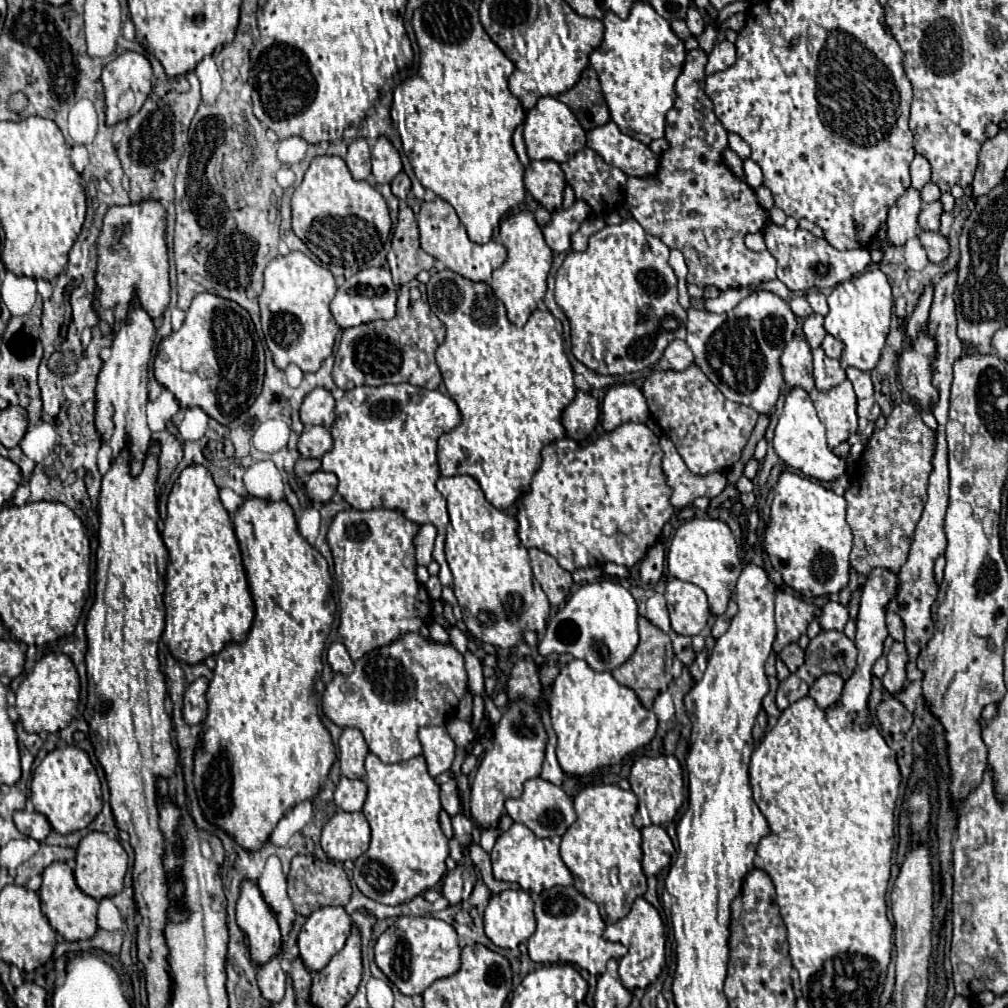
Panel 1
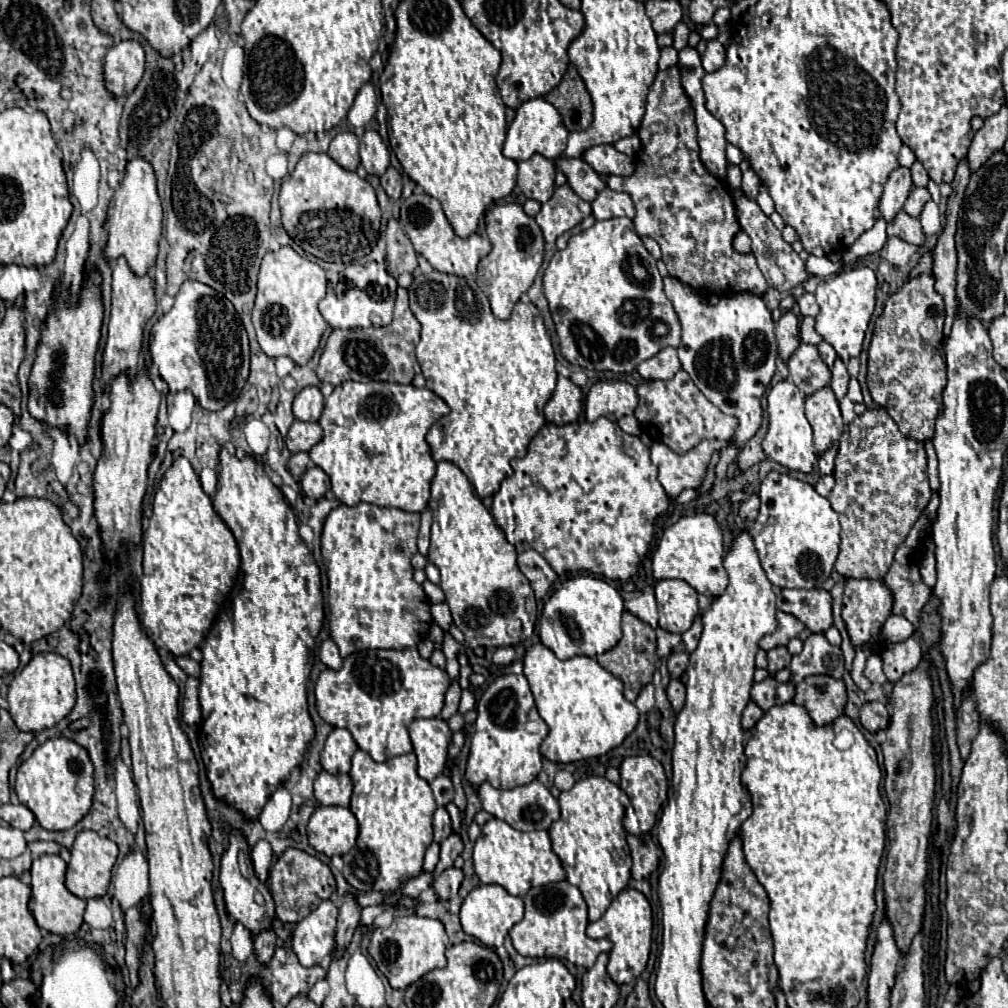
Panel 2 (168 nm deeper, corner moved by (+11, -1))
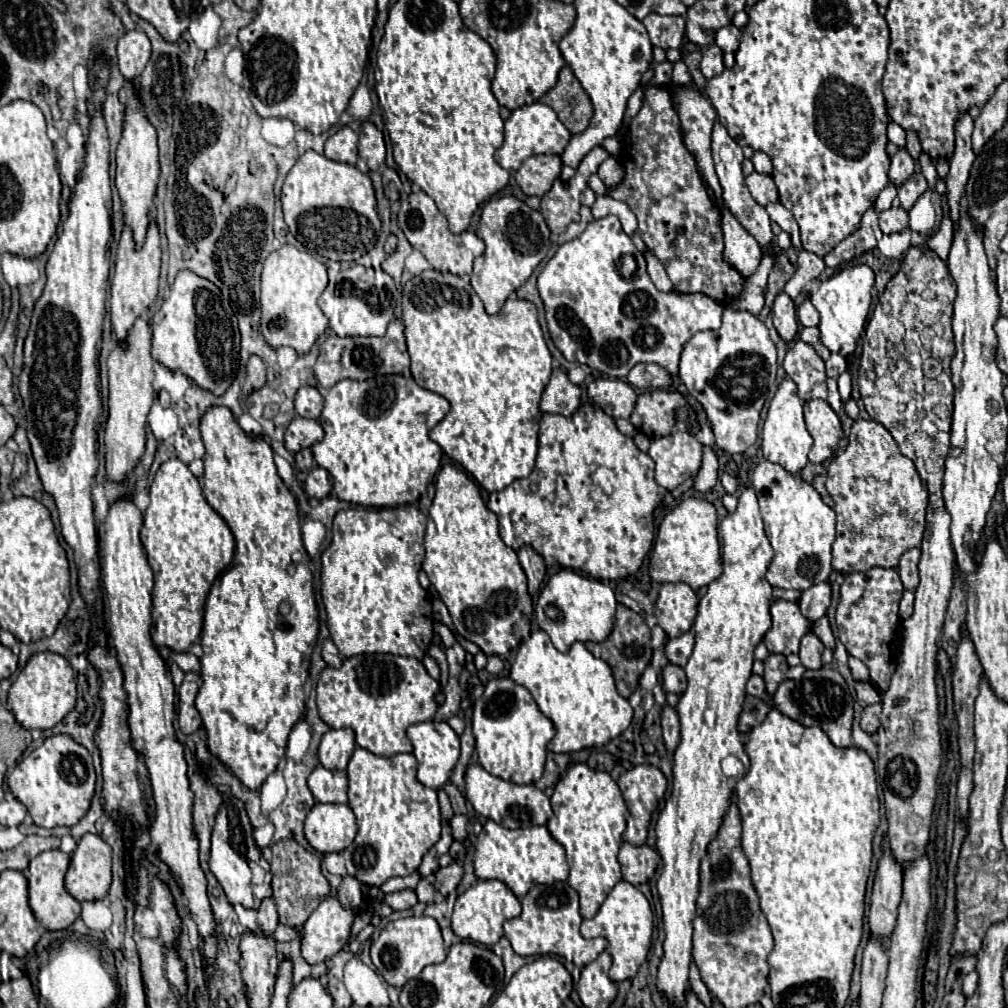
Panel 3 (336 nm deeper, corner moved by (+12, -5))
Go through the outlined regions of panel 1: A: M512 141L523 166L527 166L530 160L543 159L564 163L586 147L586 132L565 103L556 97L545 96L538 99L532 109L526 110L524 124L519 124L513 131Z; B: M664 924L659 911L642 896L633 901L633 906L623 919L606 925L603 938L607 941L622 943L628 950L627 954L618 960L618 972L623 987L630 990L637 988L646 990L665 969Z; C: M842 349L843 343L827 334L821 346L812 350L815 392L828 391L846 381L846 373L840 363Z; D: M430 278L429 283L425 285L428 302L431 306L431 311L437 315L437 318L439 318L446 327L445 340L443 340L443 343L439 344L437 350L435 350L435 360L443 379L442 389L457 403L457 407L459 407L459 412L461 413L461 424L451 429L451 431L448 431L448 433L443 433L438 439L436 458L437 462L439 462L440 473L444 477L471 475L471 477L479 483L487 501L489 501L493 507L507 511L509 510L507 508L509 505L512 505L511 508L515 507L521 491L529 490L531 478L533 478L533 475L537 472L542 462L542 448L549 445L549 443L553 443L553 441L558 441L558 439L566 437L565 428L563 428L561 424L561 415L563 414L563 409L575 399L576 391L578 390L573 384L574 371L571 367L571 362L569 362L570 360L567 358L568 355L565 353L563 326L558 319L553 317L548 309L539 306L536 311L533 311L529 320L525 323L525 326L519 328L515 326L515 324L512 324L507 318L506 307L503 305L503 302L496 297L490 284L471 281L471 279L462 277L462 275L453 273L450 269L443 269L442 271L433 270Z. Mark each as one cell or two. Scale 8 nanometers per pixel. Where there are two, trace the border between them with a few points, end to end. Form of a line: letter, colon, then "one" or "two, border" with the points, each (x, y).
A: two, border (524, 124), (522, 139), (526, 155), (530, 159)
B: one
C: two, border (821, 346), (821, 349), (828, 356), (839, 360)
D: one

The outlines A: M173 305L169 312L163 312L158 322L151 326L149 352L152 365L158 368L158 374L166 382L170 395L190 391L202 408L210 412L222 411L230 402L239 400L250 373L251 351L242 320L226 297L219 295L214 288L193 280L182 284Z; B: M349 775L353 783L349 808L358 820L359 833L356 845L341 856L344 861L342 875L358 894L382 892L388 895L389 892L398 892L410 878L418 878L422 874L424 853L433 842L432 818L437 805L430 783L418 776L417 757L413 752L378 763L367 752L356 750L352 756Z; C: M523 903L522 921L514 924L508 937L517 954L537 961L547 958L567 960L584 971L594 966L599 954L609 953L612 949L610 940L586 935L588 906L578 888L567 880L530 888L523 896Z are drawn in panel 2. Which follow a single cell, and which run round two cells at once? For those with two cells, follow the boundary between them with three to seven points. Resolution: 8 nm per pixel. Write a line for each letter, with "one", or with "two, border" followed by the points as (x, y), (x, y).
A: one
B: one
C: one

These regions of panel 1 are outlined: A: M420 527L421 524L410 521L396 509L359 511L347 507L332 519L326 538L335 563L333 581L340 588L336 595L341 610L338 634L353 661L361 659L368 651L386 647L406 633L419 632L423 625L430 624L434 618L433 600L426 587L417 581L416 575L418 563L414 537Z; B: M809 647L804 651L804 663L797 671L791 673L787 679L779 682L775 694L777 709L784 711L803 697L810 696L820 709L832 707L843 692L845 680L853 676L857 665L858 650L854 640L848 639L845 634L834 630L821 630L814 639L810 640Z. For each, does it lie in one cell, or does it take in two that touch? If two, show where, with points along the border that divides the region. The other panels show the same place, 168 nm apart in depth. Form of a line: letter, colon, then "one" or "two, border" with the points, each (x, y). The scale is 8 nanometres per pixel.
A: one
B: two, border (844, 680), (838, 674), (832, 672), (821, 674), (808, 689), (807, 693), (809, 695)

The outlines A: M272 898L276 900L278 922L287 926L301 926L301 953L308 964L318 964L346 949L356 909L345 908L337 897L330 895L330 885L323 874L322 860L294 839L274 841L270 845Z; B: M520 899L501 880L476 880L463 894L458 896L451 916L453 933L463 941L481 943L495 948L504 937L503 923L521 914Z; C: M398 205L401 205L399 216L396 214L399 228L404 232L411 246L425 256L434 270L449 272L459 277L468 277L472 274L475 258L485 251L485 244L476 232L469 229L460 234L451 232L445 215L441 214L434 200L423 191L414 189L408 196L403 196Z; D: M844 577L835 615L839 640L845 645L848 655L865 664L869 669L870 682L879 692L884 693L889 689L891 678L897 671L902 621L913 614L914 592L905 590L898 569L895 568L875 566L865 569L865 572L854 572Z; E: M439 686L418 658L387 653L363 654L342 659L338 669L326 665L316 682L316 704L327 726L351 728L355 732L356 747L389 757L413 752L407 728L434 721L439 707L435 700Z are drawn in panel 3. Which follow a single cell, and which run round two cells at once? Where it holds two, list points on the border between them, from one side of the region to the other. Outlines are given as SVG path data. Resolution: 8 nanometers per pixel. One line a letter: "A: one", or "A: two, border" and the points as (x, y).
A: two, border (329, 895), (312, 910), (302, 926)
B: one
C: one
D: two, border (905, 590), (899, 600), (898, 608), (898, 616), (902, 620)
E: one

